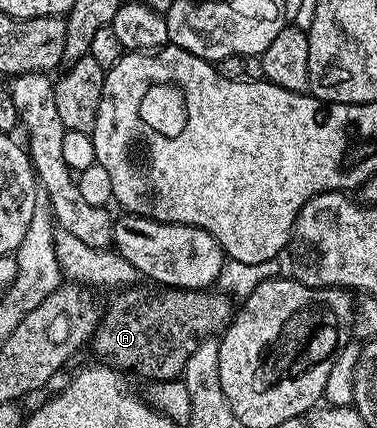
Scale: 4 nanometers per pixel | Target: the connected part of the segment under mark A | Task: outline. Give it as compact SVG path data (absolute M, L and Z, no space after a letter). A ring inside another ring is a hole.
M122 288L106 304L91 348L100 362L118 370L133 371L148 381L178 380L185 371L187 357L205 339L222 334L232 322L232 298L221 291L178 291L170 289Z

